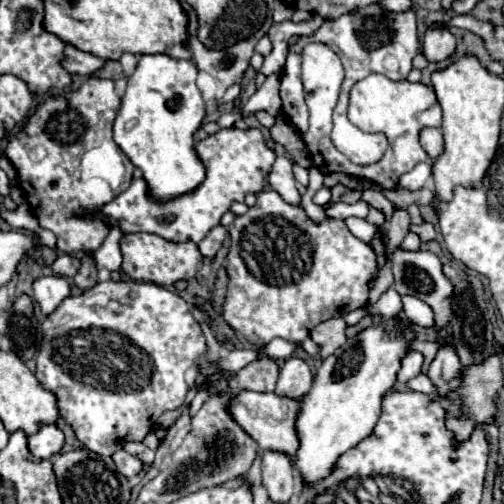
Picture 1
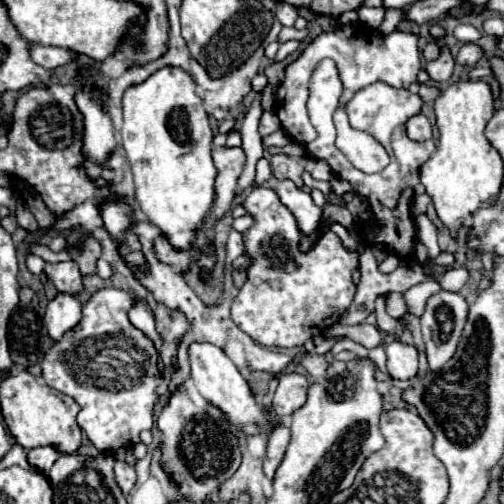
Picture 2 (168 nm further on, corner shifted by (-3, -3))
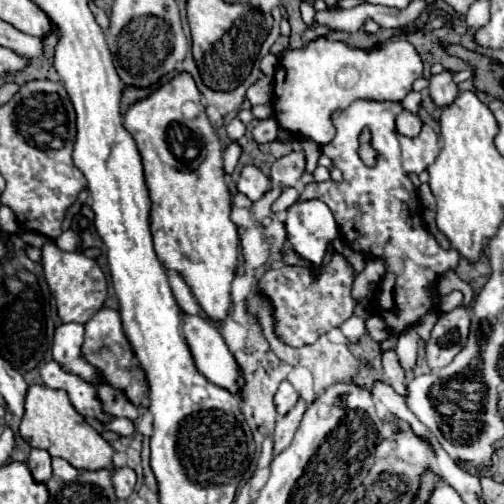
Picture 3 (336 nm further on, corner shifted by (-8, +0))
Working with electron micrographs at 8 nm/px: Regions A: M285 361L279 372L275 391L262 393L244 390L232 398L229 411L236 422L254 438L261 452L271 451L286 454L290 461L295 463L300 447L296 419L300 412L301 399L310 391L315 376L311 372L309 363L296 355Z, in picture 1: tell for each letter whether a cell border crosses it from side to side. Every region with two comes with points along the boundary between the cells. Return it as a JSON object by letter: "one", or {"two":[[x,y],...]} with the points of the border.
{"A":{"two":[[274,393],[287,397],[300,399]]}}

